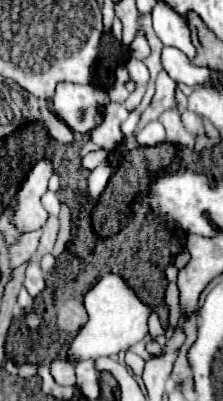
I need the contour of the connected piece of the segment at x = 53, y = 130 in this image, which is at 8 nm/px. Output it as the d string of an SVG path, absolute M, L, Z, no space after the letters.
M41 103L41 115L43 115L43 123L45 123L49 135L55 141L59 141L59 143L73 143L73 131L55 113L51 113L45 103Z

